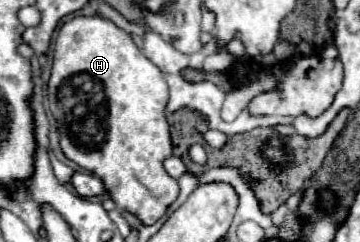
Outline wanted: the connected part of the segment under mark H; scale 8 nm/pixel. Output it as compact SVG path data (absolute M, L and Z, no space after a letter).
M75 16L65 22L55 38L53 68L49 78L49 108L57 120L59 144L63 154L77 166L103 180L107 194L117 208L131 212L143 226L155 224L177 200L179 184L171 178L163 162L173 154L165 106L169 100L163 72L135 46L131 36L101 16Z

